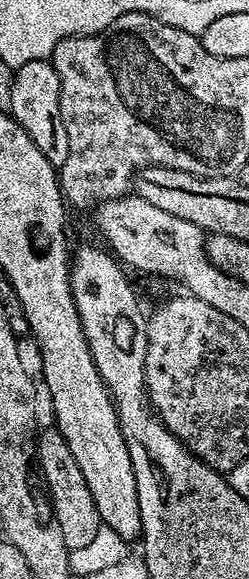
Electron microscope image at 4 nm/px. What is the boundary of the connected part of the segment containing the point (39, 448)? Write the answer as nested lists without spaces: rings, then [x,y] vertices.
[[[49,425],[43,431],[35,439],[35,463],[40,474],[41,471],[45,474],[43,487],[53,504],[53,516],[63,533],[63,545],[67,545],[69,551],[85,548],[103,526],[91,497],[91,489],[87,489],[87,481],[83,481],[83,473],[79,473],[79,465],[75,465],[75,457],[71,457],[71,449],[67,449],[61,430]]]

